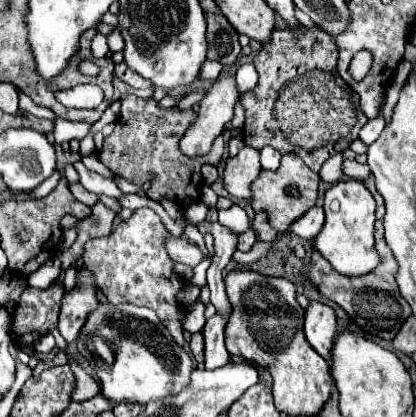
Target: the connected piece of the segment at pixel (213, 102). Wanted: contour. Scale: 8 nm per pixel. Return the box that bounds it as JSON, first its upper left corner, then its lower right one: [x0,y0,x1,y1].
[180,74,240,156]

